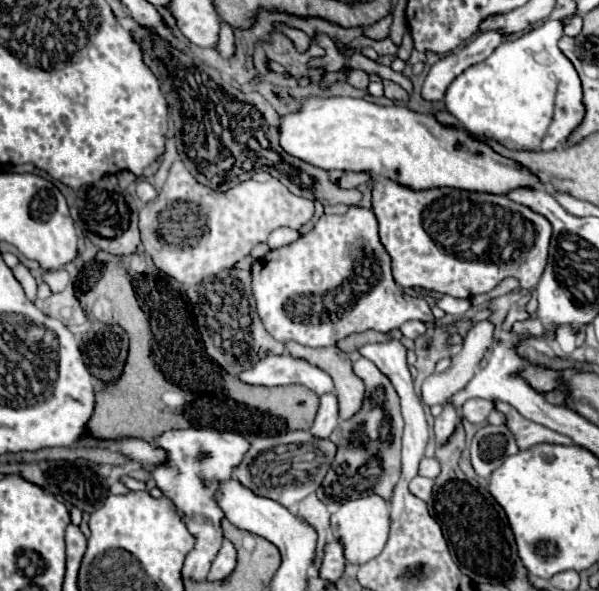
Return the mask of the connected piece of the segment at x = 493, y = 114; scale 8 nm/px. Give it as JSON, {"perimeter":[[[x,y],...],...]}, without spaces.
{"perimeter":[[[549,19],[521,37],[503,41],[483,63],[465,69],[447,89],[447,111],[473,135],[499,141],[513,151],[549,151],[583,121],[579,75],[557,47],[563,21]]]}

